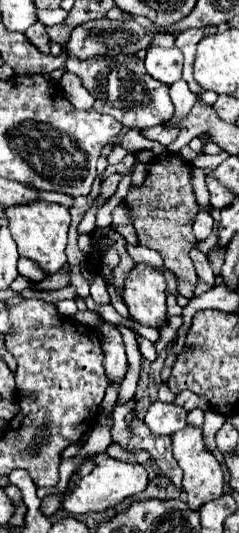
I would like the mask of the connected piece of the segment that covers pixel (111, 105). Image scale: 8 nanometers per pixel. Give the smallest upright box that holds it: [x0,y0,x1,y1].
[65,56,175,130]

